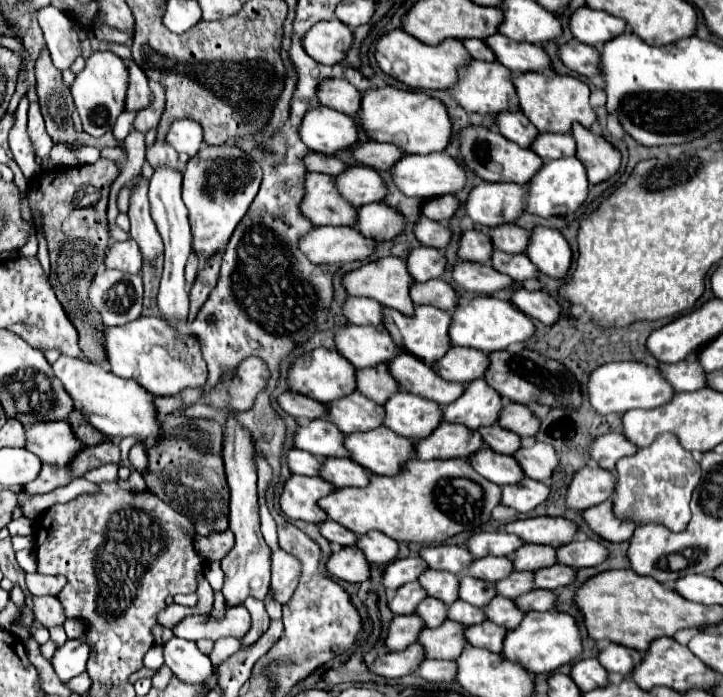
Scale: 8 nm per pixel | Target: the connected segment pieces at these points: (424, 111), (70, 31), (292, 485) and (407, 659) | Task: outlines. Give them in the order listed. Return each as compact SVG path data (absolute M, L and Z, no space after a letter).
M389 85L369 89L363 93L359 117L363 129L373 141L393 143L401 147L405 153L419 153L419 155L437 153L443 151L451 141L451 117L447 107L439 99L429 97L423 91L397 89Z
M51 5L41 7L37 19L43 33L47 35L45 43L51 53L53 65L61 71L69 69L73 61L81 55L81 41L77 37L77 31L73 29L71 19Z
M293 475L281 495L281 509L289 519L301 519L307 523L323 523L327 513L317 505L317 501L335 491L333 483L327 483L321 477L303 477Z
M413 643L405 651L385 653L381 657L377 657L377 661L371 665L371 671L377 675L383 675L383 677L403 677L403 675L415 673L423 659L425 659L423 645Z

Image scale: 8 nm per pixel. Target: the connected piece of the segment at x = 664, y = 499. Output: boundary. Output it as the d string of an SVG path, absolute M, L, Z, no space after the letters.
M663 433L649 447L639 449L635 455L623 457L617 463L617 487L611 497L615 503L615 515L619 519L629 519L639 525L641 523L659 523L671 531L683 531L691 519L689 501L691 501L691 493L693 493L695 485L699 483L699 477L701 477L701 469L699 469L699 463L691 457L691 453L681 447L681 443L675 435Z

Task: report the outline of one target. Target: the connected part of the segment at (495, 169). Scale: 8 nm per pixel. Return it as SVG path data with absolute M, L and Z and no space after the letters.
M467 127L461 131L461 155L463 155L463 165L465 169L477 173L485 181L503 181L503 183L517 183L517 185L527 185L527 179L539 171L539 155L531 149L523 149L517 143L511 143L499 133L493 133L485 127Z

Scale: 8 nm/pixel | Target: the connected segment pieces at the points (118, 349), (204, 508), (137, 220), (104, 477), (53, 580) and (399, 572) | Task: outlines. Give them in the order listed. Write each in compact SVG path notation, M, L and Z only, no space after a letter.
M139 317L121 327L105 329L105 349L111 371L123 379L135 379L153 395L169 397L183 389L203 389L207 383L207 367L197 349L191 347L193 339L183 337L177 329L167 327L163 319Z
M167 415L163 421L163 437L159 443L155 443L147 455L149 455L149 467L143 473L147 481L147 491L163 499L165 503L173 505L175 511L181 515L187 515L191 523L195 525L195 533L209 537L211 533L227 531L229 529L229 485L225 481L223 471L223 459L221 459L221 445L223 445L223 427L215 419L191 419L183 415Z
M137 179L133 185L129 219L131 219L131 237L137 241L141 255L145 261L155 261L163 253L163 241L159 239L159 231L149 213L147 199L147 179Z
M103 465L99 469L93 469L85 475L85 479L93 483L113 483L117 481L117 467L115 465Z
M39 573L27 575L27 587L33 595L59 595L65 583L67 579L63 579L61 575L39 575Z
M405 557L405 559L397 559L393 563L387 565L385 573L383 573L383 585L389 591L397 591L397 587L409 583L409 581L417 581L419 575L427 569L427 563L423 563L423 559L417 557Z

